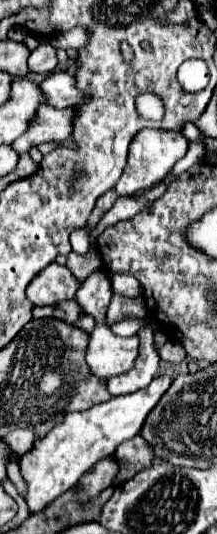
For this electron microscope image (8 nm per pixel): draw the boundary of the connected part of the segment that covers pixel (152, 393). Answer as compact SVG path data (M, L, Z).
M169 375L155 377L145 389L139 389L129 395L111 397L105 403L93 405L81 413L69 413L65 421L53 427L45 439L37 441L31 451L21 457L21 473L29 485L29 493L25 497L31 513L43 511L53 499L69 491L83 473L87 473L97 461L115 453L115 449L141 433L147 415L171 387Z

